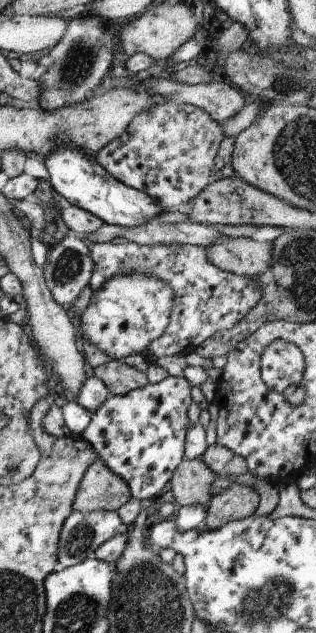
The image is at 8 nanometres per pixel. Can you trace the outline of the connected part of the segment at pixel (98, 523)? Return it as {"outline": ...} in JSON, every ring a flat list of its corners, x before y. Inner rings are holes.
{"outline":[[92,511,87,513,73,512,63,524,60,531,60,540,58,543,58,563,56,571,64,570,69,566,74,566,84,559,93,557,95,551,100,545,103,545,107,540,112,537,129,534,133,531,133,525,124,524,121,521,117,512,112,511]]}

